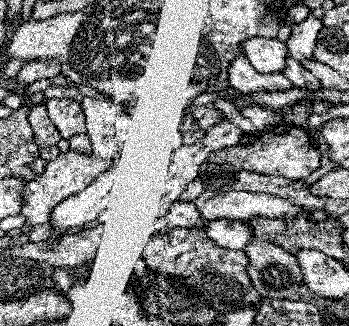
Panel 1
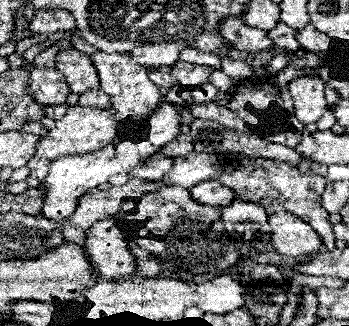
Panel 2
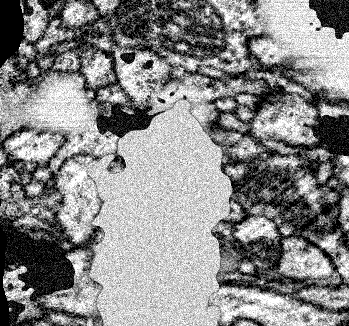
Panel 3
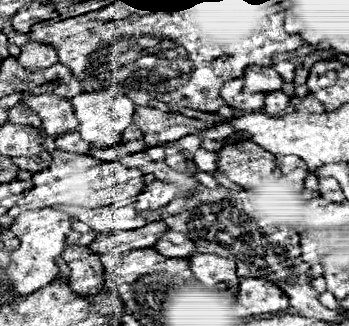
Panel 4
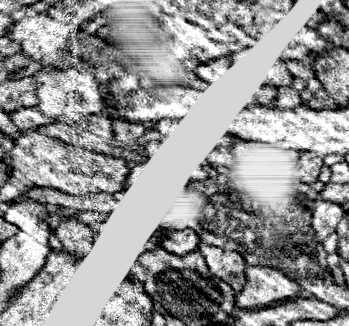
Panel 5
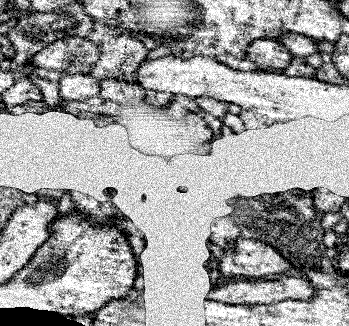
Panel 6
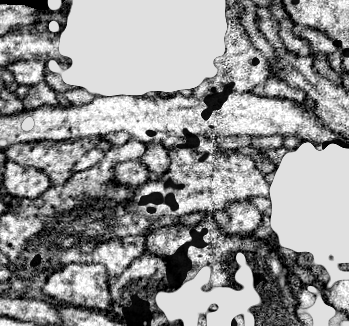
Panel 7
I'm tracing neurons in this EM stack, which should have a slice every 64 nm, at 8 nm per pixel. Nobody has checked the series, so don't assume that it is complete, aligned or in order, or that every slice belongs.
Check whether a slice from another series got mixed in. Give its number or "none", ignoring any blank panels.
none

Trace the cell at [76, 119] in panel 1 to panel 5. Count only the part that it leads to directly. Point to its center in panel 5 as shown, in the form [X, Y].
[14, 95]

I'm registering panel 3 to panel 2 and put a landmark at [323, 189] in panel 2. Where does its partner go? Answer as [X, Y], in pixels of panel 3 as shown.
[337, 210]

